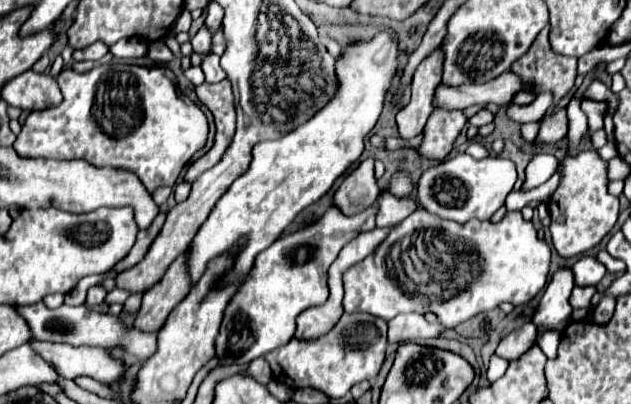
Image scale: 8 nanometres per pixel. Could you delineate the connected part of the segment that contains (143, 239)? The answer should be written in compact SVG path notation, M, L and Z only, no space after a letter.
M158 213L158 217L154 219L154 223L152 223L148 229L144 229L144 231L138 233L136 245L132 247L128 259L124 259L122 263L118 263L118 267L114 267L114 271L126 271L126 269L134 267L136 263L140 263L140 261L144 259L144 255L148 253L152 241L154 241L156 235L160 233L160 229L162 229L162 225L164 225L164 219L166 219L166 213Z

